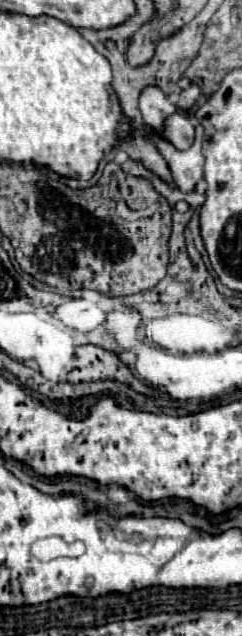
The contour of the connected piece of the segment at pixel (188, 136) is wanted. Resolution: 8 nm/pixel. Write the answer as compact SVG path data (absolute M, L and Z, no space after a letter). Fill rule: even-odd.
M174 113L166 119L166 127L164 127L166 139L176 147L176 149L190 149L190 145L194 143L194 125L186 115Z

